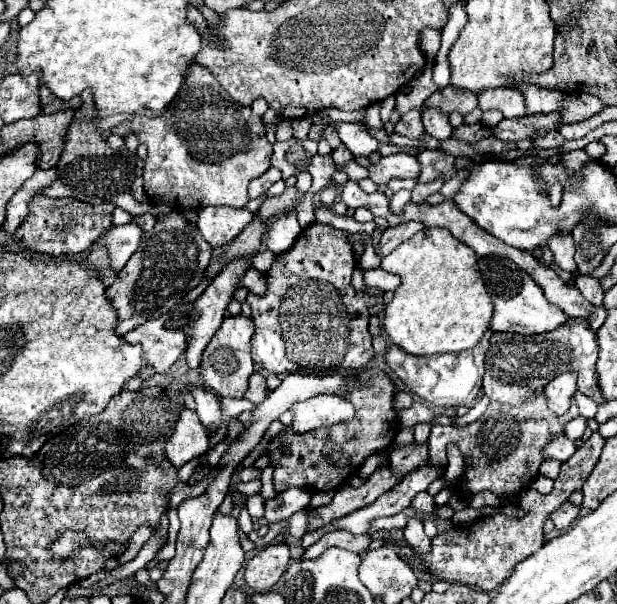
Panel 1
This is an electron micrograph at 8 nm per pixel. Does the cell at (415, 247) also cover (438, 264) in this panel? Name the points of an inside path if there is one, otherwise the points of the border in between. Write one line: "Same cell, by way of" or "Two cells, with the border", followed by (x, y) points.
Same cell, by way of (428, 253)

